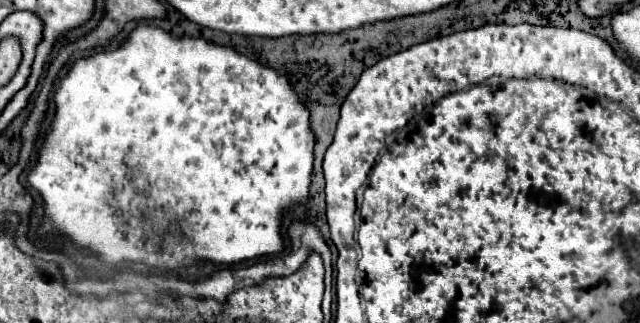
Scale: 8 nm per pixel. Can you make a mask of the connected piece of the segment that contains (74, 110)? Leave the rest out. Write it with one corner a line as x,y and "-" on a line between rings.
137,25
121,47
113,51
101,49
89,57
77,59
55,89
53,101
55,117
41,139
37,163
25,177
27,185
41,195
45,205
45,215
41,219
41,225
37,227
37,237
61,235
75,247
85,249
89,255
109,265
129,261
148,267
180,268
184,267
184,263
189,263
191,258
213,261
215,265
235,265
247,259
283,251
283,213
293,205
305,203
309,197
315,147
311,113
299,99
287,75
281,75
271,67
263,67
259,61
247,59
233,47
209,43
201,37
173,37
171,33
155,25

